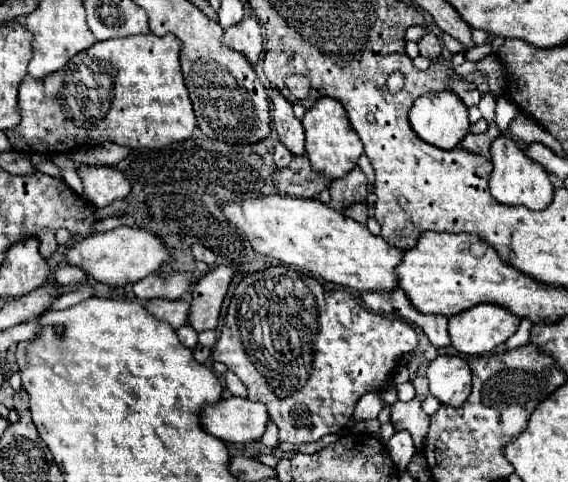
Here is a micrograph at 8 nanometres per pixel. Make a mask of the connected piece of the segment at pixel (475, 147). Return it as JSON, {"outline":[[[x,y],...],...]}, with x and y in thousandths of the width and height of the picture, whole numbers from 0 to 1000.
{"outline":[[[863,259],[863,268],[856,272],[856,276],[831,276],[831,272],[824,272],[824,280],[820,280],[820,288],[810,297],[813,305],[820,305],[820,309],[831,309],[831,313],[838,313],[838,317],[845,317],[845,322],[852,322],[856,330],[863,330],[863,301],[866,301],[866,293],[873,288],[880,280],[880,272],[870,263],[870,259]]]}

